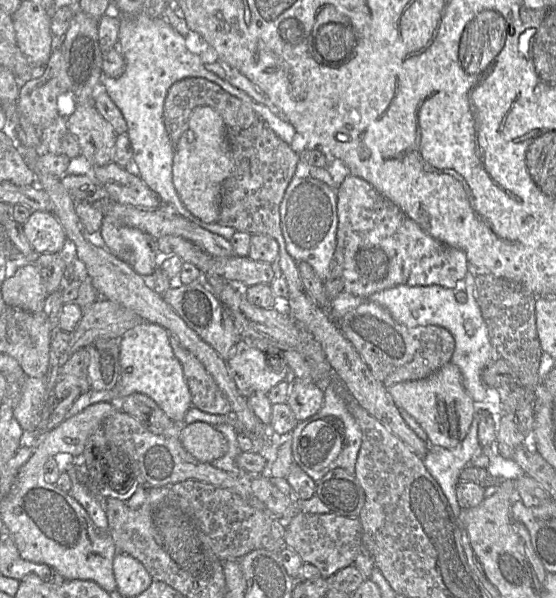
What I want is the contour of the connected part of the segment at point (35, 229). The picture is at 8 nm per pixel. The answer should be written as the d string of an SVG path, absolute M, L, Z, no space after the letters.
M31 211L22 227L35 254L61 253L67 248L65 231L52 212Z

